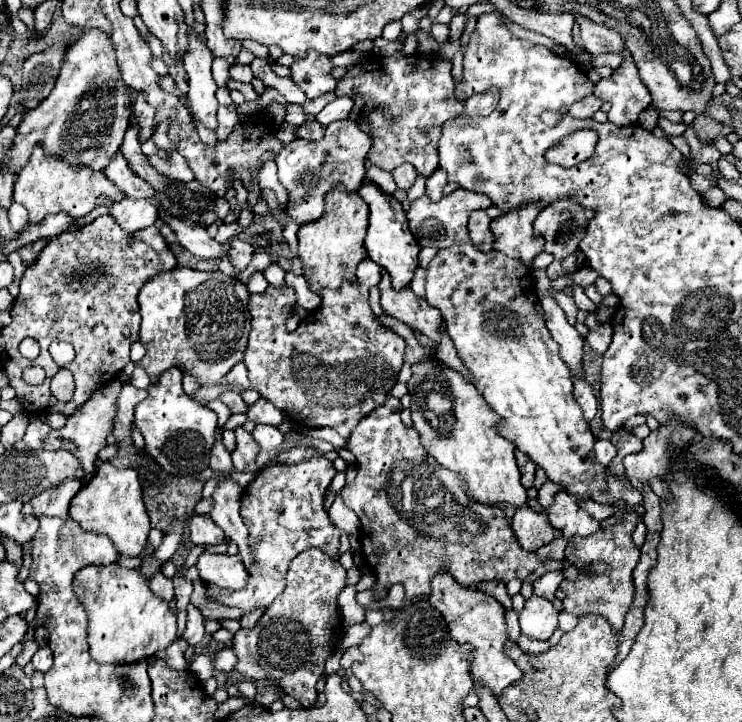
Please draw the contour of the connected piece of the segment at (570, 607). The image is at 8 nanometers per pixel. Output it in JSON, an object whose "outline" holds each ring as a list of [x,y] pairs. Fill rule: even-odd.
{"outline":[[[624,512],[618,522],[609,528],[601,528],[590,536],[576,536],[568,540],[566,546],[566,560],[579,570],[580,574],[575,581],[563,580],[560,589],[564,596],[564,610],[574,616],[584,616],[584,614],[602,614],[612,628],[622,630],[624,616],[632,604],[632,570],[640,560],[640,550],[632,542],[632,530],[638,524],[638,514],[636,512]],[[588,562],[604,562],[608,566],[608,574],[594,575],[588,572],[586,566]]]}

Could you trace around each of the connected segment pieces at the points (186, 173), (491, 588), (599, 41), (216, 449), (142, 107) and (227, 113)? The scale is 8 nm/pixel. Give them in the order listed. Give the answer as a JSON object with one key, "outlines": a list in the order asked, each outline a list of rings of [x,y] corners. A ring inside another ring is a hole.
{"outlines":[[[[178,152],[170,154],[170,160],[160,160],[158,156],[150,156],[148,162],[152,164],[154,170],[158,170],[160,174],[174,178],[174,180],[192,180],[192,172],[186,168],[186,164],[178,166]]],[[[490,580],[490,582],[478,582],[476,588],[482,590],[484,594],[496,598],[506,610],[512,610],[512,600],[510,600],[510,596],[508,596],[508,592],[506,592],[506,584],[504,584],[504,582],[496,582],[496,580]]],[[[576,18],[578,26],[582,28],[580,38],[584,42],[584,50],[588,54],[620,54],[624,52],[624,40],[620,38],[620,34],[616,34],[614,30],[608,30],[606,26],[598,26],[594,22],[590,22],[588,18]]],[[[218,428],[218,432],[220,432],[220,438],[218,438],[218,442],[212,446],[212,450],[210,450],[210,468],[212,468],[214,472],[226,474],[226,472],[232,470],[232,458],[230,458],[230,452],[228,452],[228,450],[224,448],[224,444],[222,444],[222,432],[224,432],[224,428]]],[[[136,94],[136,100],[134,100],[134,120],[138,122],[140,126],[140,142],[146,142],[150,140],[152,136],[152,126],[154,126],[154,110],[150,104],[146,104],[146,96],[142,94]]],[[[236,104],[218,108],[218,130],[216,130],[216,134],[218,134],[220,142],[226,142],[238,124],[240,124],[240,120],[236,114]]]]}

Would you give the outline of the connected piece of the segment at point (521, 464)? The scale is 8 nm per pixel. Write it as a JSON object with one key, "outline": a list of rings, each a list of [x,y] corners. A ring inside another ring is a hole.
{"outline":[[[520,450],[516,452],[516,462],[518,462],[518,468],[520,468],[520,472],[522,472],[522,486],[524,488],[530,488],[532,486],[532,482],[534,482],[534,464],[532,464],[532,460],[528,460],[528,456],[526,454],[522,454]]]}

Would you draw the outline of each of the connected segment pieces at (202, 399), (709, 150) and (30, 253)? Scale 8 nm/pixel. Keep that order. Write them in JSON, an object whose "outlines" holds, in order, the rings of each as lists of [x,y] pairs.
{"outlines":[[[[218,384],[218,386],[202,386],[194,396],[192,396],[192,400],[196,400],[196,402],[200,402],[200,404],[208,404],[210,400],[216,400],[222,392],[226,392],[226,390],[236,390],[236,388],[232,388],[230,384]]],[[[688,126],[688,128],[686,128],[684,138],[688,140],[688,144],[690,144],[690,154],[692,154],[692,158],[694,158],[696,162],[700,162],[700,164],[714,164],[714,162],[718,162],[718,160],[720,160],[720,156],[722,156],[722,154],[720,154],[712,144],[710,144],[710,146],[702,144],[702,142],[694,136],[692,126]]],[[[46,238],[36,240],[36,242],[32,242],[32,244],[24,246],[24,248],[20,248],[20,250],[18,250],[18,254],[22,256],[22,260],[24,260],[24,264],[26,264],[26,266],[32,266],[32,264],[38,260],[38,254],[42,252],[42,248],[44,248],[46,244],[48,244],[48,240],[46,240]]]]}

